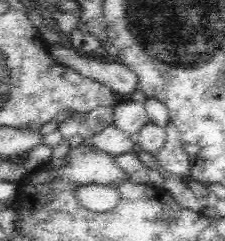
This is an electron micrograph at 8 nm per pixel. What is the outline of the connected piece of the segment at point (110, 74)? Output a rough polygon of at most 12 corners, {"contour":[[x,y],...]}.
{"contour":[[68,45],[51,46],[56,63],[107,86],[122,100],[139,90],[123,63],[103,63]]}

